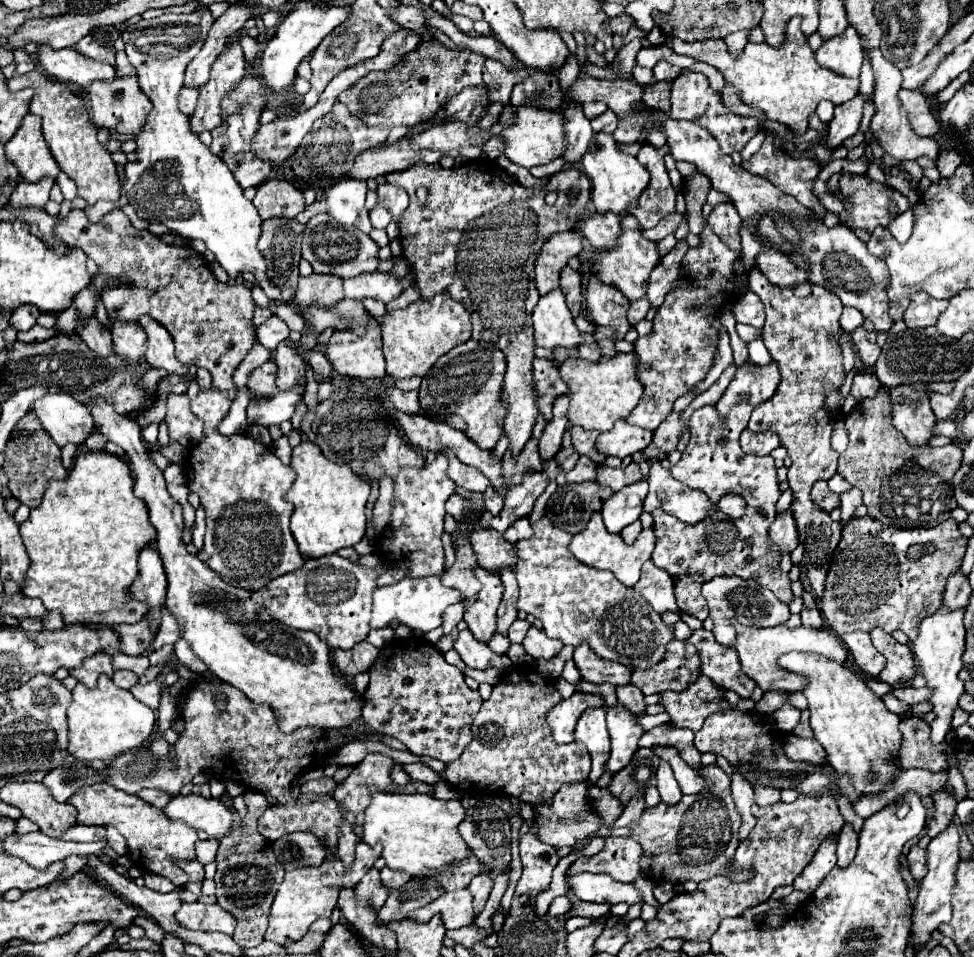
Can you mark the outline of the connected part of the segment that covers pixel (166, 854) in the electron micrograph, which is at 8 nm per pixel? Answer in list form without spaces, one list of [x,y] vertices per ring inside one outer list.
[[[94,784],[94,788],[82,788],[82,792],[76,792],[76,796],[72,796],[68,802],[78,810],[78,824],[100,824],[116,828],[128,844],[128,856],[134,866],[146,866],[146,872],[160,874],[178,888],[188,882],[188,876],[178,866],[178,862],[196,860],[194,844],[198,838],[194,828],[186,828],[186,824],[170,824],[170,820],[162,816],[162,810],[146,804],[144,800],[138,800],[138,796],[118,792],[118,788],[110,784]]]

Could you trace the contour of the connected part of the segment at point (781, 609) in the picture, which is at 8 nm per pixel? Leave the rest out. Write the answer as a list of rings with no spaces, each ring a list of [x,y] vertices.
[[[722,576],[722,578],[712,578],[710,582],[704,582],[702,584],[702,596],[706,598],[708,602],[708,608],[710,608],[710,618],[714,622],[714,628],[712,628],[712,634],[714,638],[728,646],[734,642],[734,628],[732,628],[732,618],[736,618],[740,624],[746,624],[746,626],[760,626],[760,628],[766,628],[766,626],[780,626],[784,624],[788,618],[790,618],[790,612],[788,612],[788,606],[782,604],[780,600],[776,600],[776,596],[762,588],[760,584],[756,584],[754,580],[742,580],[738,576]]]

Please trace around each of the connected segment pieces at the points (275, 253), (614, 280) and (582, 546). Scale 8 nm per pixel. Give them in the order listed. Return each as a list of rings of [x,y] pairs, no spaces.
[[[274,218],[262,222],[262,236],[258,250],[264,254],[268,264],[268,280],[282,292],[286,302],[292,300],[298,288],[298,262],[300,262],[302,224],[296,220]]]
[[[624,228],[618,236],[618,244],[610,250],[592,250],[588,254],[588,268],[590,274],[596,276],[600,282],[618,288],[628,300],[638,300],[644,296],[644,282],[650,274],[650,268],[658,264],[660,256],[656,250],[656,242],[650,242],[642,236],[640,230]]]
[[[594,512],[594,516],[588,520],[586,528],[582,532],[578,532],[572,542],[570,542],[570,552],[586,566],[598,568],[598,570],[610,570],[624,586],[634,586],[640,578],[640,566],[651,559],[652,550],[654,550],[654,532],[652,528],[642,530],[640,536],[637,537],[634,546],[624,544],[624,540],[620,538],[620,534],[610,534],[604,528],[602,516],[600,512]]]

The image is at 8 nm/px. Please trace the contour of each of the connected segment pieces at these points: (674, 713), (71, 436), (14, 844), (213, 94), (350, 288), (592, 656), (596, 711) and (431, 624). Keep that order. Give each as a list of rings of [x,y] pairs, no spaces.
[[[698,676],[696,682],[682,692],[660,692],[658,704],[672,718],[674,726],[688,728],[692,732],[698,732],[710,714],[730,710],[724,690],[712,684],[712,680],[706,676]]]
[[[46,394],[32,404],[30,412],[60,448],[68,442],[82,444],[94,426],[88,408],[68,394]]]
[[[28,832],[28,834],[10,834],[4,840],[2,852],[8,856],[22,858],[34,868],[46,868],[58,860],[64,860],[70,854],[100,854],[104,844],[80,844],[80,842],[66,842],[58,838],[50,838],[46,834]]]
[[[234,42],[232,48],[226,48],[216,60],[208,84],[200,90],[198,108],[190,118],[190,130],[194,134],[222,126],[222,100],[242,82],[244,64],[244,54],[238,42]]]
[[[370,272],[366,276],[354,276],[350,280],[344,280],[344,298],[352,300],[366,300],[368,296],[374,300],[380,300],[388,304],[390,300],[398,298],[402,292],[402,284],[396,276],[392,274],[380,274],[380,272]]]
[[[586,644],[576,646],[574,662],[576,662],[582,678],[588,682],[594,682],[594,684],[610,682],[614,686],[622,686],[622,684],[630,682],[630,668],[628,666],[622,666],[622,664],[610,662],[610,660],[602,660]]]
[[[588,708],[574,730],[576,742],[584,744],[592,756],[590,782],[594,784],[602,776],[602,768],[610,756],[610,736],[606,728],[606,708]]]
[[[438,576],[428,578],[404,578],[396,584],[376,588],[374,592],[374,608],[372,608],[370,626],[372,628],[386,628],[392,624],[404,624],[414,632],[430,632],[442,624],[442,612],[454,604],[460,602],[462,594],[458,590],[446,588],[440,584]]]

